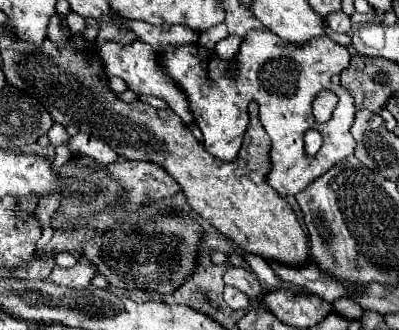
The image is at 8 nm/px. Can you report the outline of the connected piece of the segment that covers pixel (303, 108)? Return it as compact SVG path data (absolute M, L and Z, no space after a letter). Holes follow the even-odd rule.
M252 29L242 41L236 57L238 73L234 77L228 77L228 65L218 59L218 55L210 57L208 51L204 53L204 49L198 49L196 45L168 47L160 55L160 63L164 71L170 73L170 77L174 77L184 89L194 121L204 133L204 147L220 161L234 161L248 127L248 105L250 101L260 105L260 121L272 139L272 169L268 173L268 183L278 195L286 197L300 193L316 177L324 175L326 169L354 153L356 143L350 135L350 127L354 123L356 107L350 93L342 87L334 87L330 81L334 73L342 73L348 67L350 57L350 49L336 43L328 35L318 37L318 41L306 41L306 45L290 45L290 41L282 41L268 29ZM322 89L332 89L336 95L340 95L328 123L316 123L312 115L312 101ZM308 129L320 131L324 139L316 157L304 155L304 133Z

